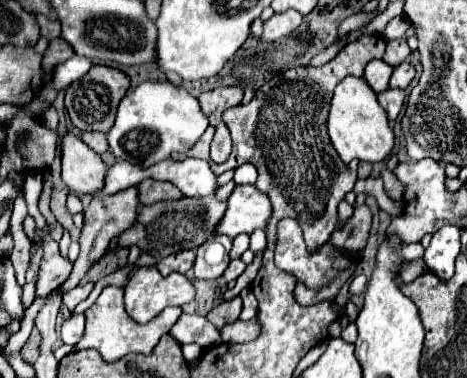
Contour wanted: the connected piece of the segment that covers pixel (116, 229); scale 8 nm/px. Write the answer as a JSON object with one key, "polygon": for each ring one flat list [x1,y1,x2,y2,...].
{"polygon":[[136,187,124,189,116,195,96,195,88,201,88,205,84,209,84,227,82,227,82,237,80,237,82,251,80,251,80,257,74,261,74,271,70,273,70,277,66,279,66,283,58,289,58,292,64,295,68,289,72,289,80,283,80,279,90,271,90,267,102,259,102,255,106,253,106,249,110,245,110,239,120,235,124,229,132,227,132,223,136,221,138,207,140,207,140,201,138,201]]}

